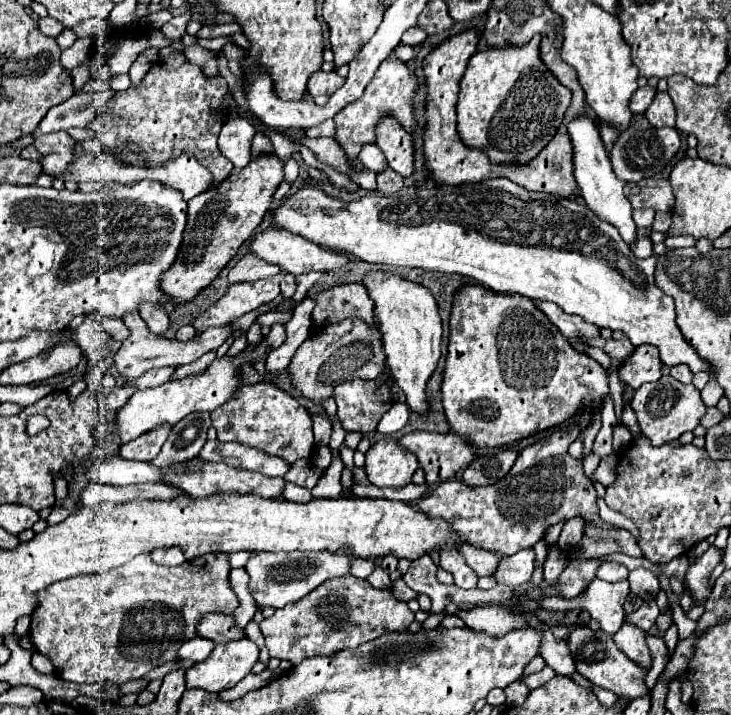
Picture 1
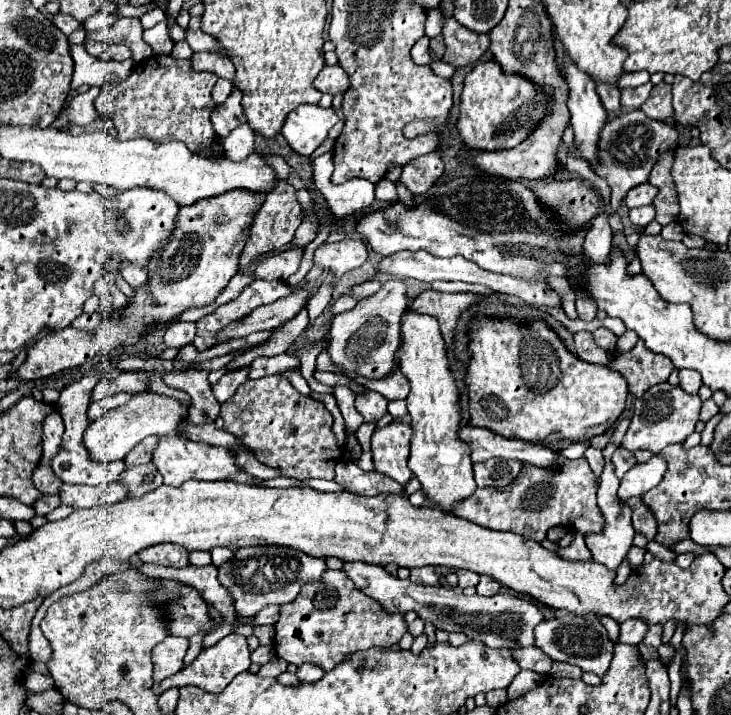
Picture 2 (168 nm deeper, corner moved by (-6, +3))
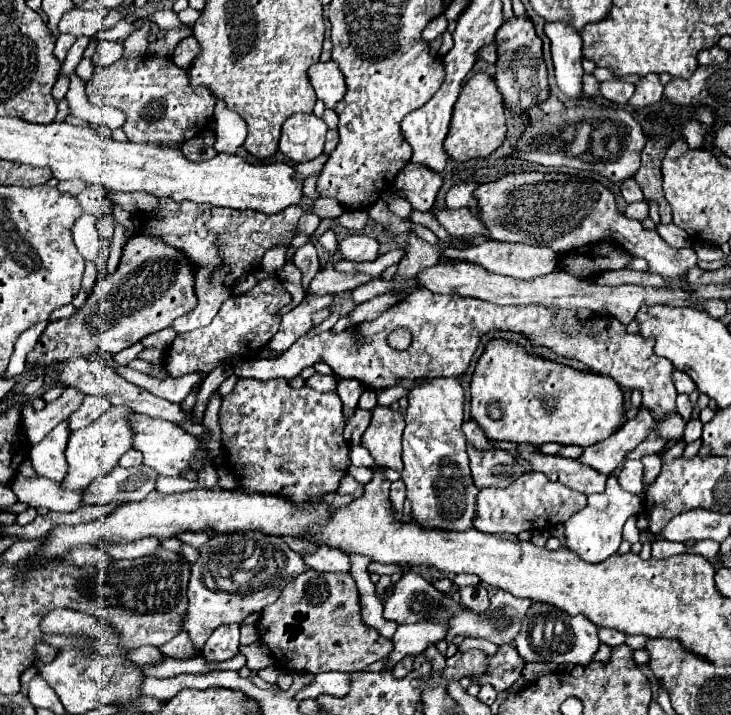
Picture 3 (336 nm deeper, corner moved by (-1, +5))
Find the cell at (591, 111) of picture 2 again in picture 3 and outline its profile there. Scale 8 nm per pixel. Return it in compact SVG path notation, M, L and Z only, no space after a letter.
M545 22L545 34L551 40L557 86L571 98L581 96L581 36L567 22Z

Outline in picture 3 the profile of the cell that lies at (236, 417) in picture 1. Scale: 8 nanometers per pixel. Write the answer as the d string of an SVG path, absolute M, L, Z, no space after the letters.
M239 378L235 388L223 396L219 412L223 428L223 448L227 452L227 462L237 474L239 490L275 494L289 498L293 504L301 502L323 502L323 498L339 488L343 476L347 476L349 444L343 438L345 416L343 404L337 392L317 392L313 388L291 388L287 380L253 380Z

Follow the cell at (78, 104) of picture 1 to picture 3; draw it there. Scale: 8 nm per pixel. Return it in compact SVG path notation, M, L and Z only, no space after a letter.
M81 58L81 62L77 64L75 72L77 72L77 76L79 76L81 80L89 82L89 80L91 80L91 76L93 76L93 72L95 72L95 66L93 66L93 60L89 60L89 58Z

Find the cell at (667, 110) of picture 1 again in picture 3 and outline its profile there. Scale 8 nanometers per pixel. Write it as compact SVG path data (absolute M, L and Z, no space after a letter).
M647 74L635 86L635 94L629 98L629 104L635 108L643 108L661 102L661 96L663 96L663 84L659 82L659 76Z

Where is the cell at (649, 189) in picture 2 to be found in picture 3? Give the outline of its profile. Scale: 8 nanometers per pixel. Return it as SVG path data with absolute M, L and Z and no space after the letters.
M629 178L625 184L621 184L621 194L627 202L641 202L643 200L643 192L641 188L635 184L633 178Z

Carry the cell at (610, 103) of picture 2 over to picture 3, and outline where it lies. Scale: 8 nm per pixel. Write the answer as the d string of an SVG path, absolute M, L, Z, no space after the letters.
M583 74L583 96L597 96L599 94L599 82L591 74Z

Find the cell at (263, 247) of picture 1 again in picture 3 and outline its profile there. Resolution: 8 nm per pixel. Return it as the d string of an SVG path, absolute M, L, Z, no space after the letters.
M351 234L341 242L341 254L355 262L375 260L379 256L379 242L367 234Z

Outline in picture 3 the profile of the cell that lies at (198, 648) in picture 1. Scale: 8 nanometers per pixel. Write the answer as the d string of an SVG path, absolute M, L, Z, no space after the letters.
M143 646L137 650L129 650L125 658L133 660L135 664L157 664L163 658L163 654L155 646Z

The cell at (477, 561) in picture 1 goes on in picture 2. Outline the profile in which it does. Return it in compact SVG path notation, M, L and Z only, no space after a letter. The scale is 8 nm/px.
M482 574L482 576L480 576L480 582L478 582L478 586L476 586L476 590L478 590L480 596L494 596L494 594L500 590L500 584L498 584L494 578Z

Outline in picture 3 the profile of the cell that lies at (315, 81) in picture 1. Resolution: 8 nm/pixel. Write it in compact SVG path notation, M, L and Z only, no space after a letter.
M329 60L329 62L317 62L309 66L307 76L311 80L311 86L317 94L319 100L323 100L325 108L335 108L335 104L345 96L345 78L339 66Z

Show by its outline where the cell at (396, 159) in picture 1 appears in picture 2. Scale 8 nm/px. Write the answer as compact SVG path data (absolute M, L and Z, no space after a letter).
M436 152L425 154L415 158L404 166L400 182L406 184L406 188L412 194L424 194L444 172L444 164Z

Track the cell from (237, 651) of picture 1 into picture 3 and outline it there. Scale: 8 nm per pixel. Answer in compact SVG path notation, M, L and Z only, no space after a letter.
M219 626L213 630L203 648L203 658L207 662L223 662L239 652L239 626Z

